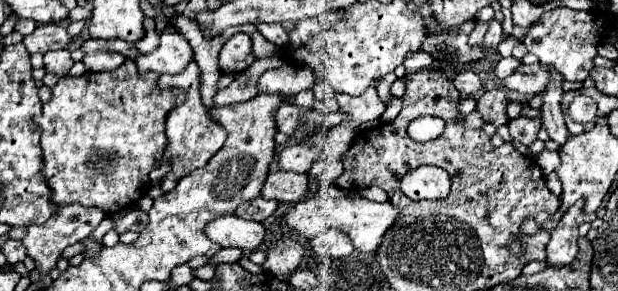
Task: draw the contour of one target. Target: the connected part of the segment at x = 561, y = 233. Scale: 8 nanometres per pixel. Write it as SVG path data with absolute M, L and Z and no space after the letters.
M584 199L576 201L560 219L556 231L550 237L548 251L546 251L546 261L552 267L564 267L574 261L578 255L578 227L582 223L594 221L594 213L584 211Z

